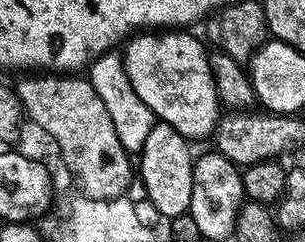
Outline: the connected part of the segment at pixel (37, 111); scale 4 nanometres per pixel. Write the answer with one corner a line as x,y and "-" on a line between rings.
48,73
43,77
22,77
16,83
16,90
25,118
30,119
46,131
46,135
58,146
70,175
74,178
73,186
90,199
114,200
127,194
130,187
131,152
120,145
120,137
116,137
116,125
112,125
112,117
108,117
108,109
104,109
104,101
100,101
100,93
92,86
89,78
75,77
70,73

